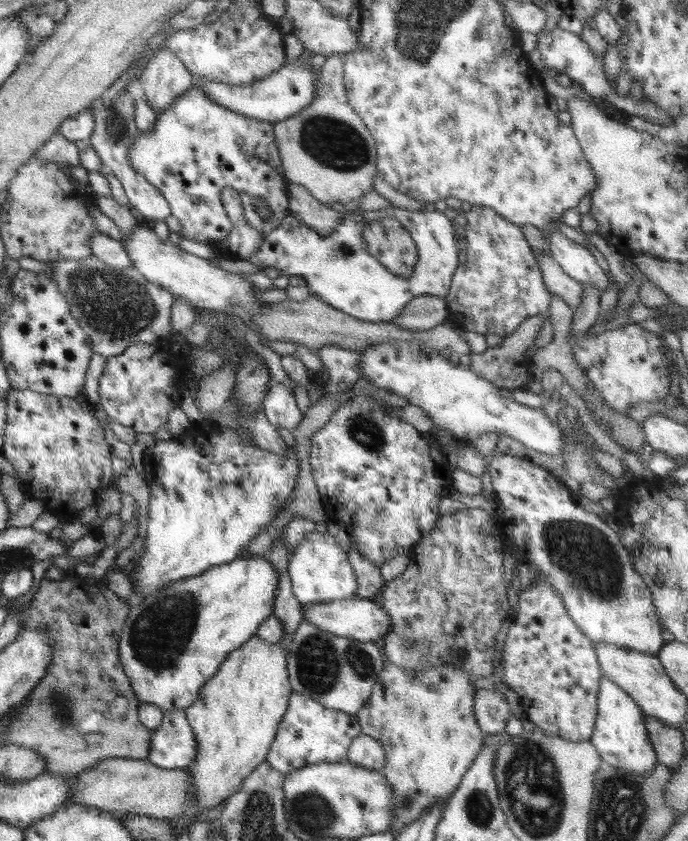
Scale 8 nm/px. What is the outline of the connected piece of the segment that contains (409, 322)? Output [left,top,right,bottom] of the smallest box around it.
[390,295,448,330]

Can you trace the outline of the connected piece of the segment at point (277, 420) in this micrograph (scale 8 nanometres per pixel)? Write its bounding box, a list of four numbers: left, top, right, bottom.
[262,382,303,432]

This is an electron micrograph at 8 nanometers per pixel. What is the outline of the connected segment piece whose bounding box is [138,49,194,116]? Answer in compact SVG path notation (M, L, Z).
M159 49L138 78L142 92L154 109L156 116L194 85L194 78L186 70L184 63L176 53L168 49Z

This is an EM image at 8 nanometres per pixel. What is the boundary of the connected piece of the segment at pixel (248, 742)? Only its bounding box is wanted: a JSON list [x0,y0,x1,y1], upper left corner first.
[184,635,293,811]

